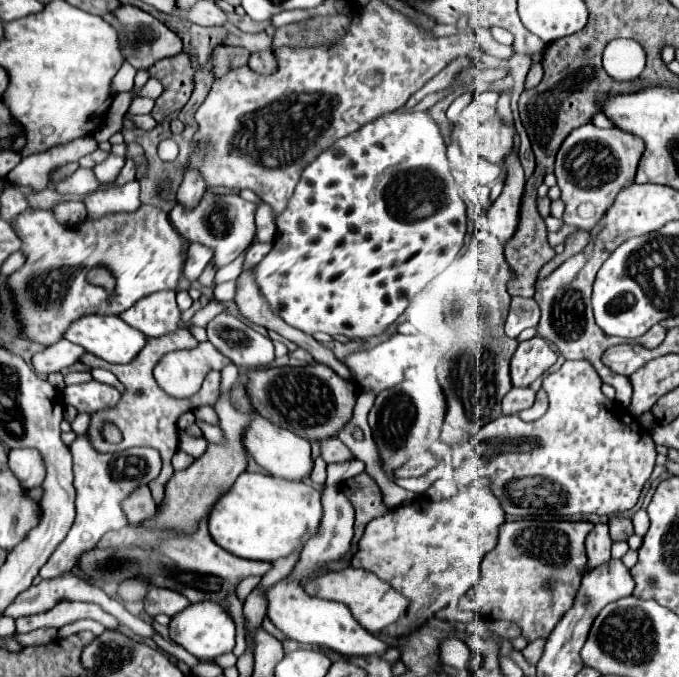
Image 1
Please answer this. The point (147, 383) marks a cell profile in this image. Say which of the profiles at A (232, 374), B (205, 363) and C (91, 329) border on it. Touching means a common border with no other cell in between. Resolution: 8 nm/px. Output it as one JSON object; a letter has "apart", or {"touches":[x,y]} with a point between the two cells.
{"A":{"touches":[220,382]},"B":{"touches":[169,393]},"C":{"touches":[119,363]}}

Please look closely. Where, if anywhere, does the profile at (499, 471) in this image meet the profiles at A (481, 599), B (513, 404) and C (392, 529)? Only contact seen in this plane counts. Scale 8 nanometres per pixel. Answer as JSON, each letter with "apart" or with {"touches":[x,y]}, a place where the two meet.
{"A":{"touches":[535,518]},"B":{"touches":[509,414]},"C":{"touches":[492,493]}}

